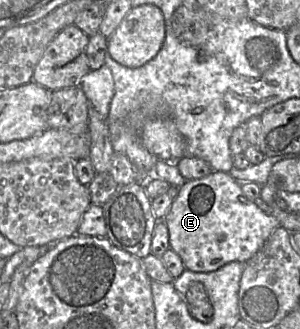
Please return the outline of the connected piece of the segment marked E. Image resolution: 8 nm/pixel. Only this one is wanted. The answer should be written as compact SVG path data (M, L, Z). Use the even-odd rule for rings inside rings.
M212 171L200 179L185 181L179 188L163 221L168 229L170 249L181 258L186 270L201 273L215 271L233 261L245 263L262 247L270 234L280 226L277 217L264 214L244 196L237 180L228 172L219 171Z

